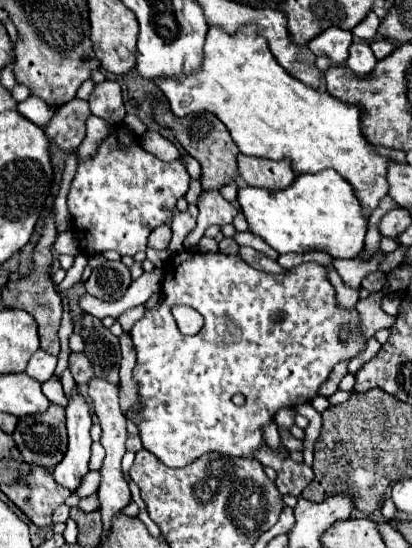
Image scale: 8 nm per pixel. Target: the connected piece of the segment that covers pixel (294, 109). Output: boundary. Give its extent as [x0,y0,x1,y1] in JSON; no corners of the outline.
[157,25,393,215]

